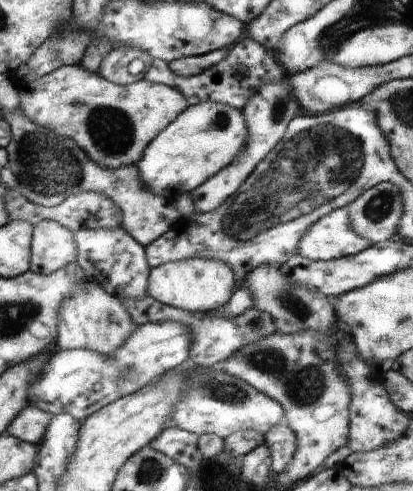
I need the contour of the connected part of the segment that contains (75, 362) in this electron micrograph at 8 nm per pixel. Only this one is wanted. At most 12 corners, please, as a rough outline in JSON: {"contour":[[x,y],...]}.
{"contour":[[182,323],[137,326],[113,355],[53,349],[27,405],[88,419],[183,365]]}

